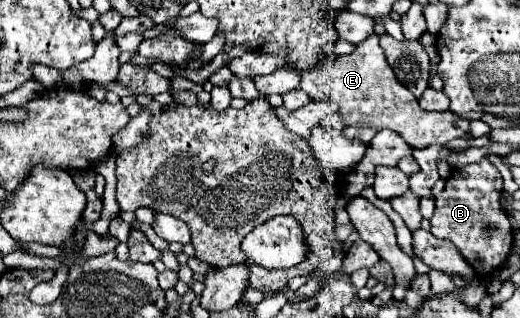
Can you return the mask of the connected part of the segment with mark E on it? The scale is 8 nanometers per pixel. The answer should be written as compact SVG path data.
M373 32L369 34L363 42L359 42L355 46L355 50L351 54L343 54L343 56L337 56L337 66L335 62L331 66L327 64L319 64L311 70L307 70L307 76L305 76L305 94L309 94L313 100L331 100L339 106L339 116L345 120L347 124L347 118L353 114L353 122L349 124L357 124L357 122L371 122L375 128L389 128L389 130L395 130L399 132L399 136L403 136L403 140L407 140L407 144L411 144L413 148L425 148L433 142L439 142L439 144L445 144L453 138L459 138L463 136L467 130L469 130L469 124L471 120L451 112L451 110L445 110L445 112L425 112L419 108L417 104L417 98L395 78L391 66L387 64L385 60L385 54L379 46L379 36Z

